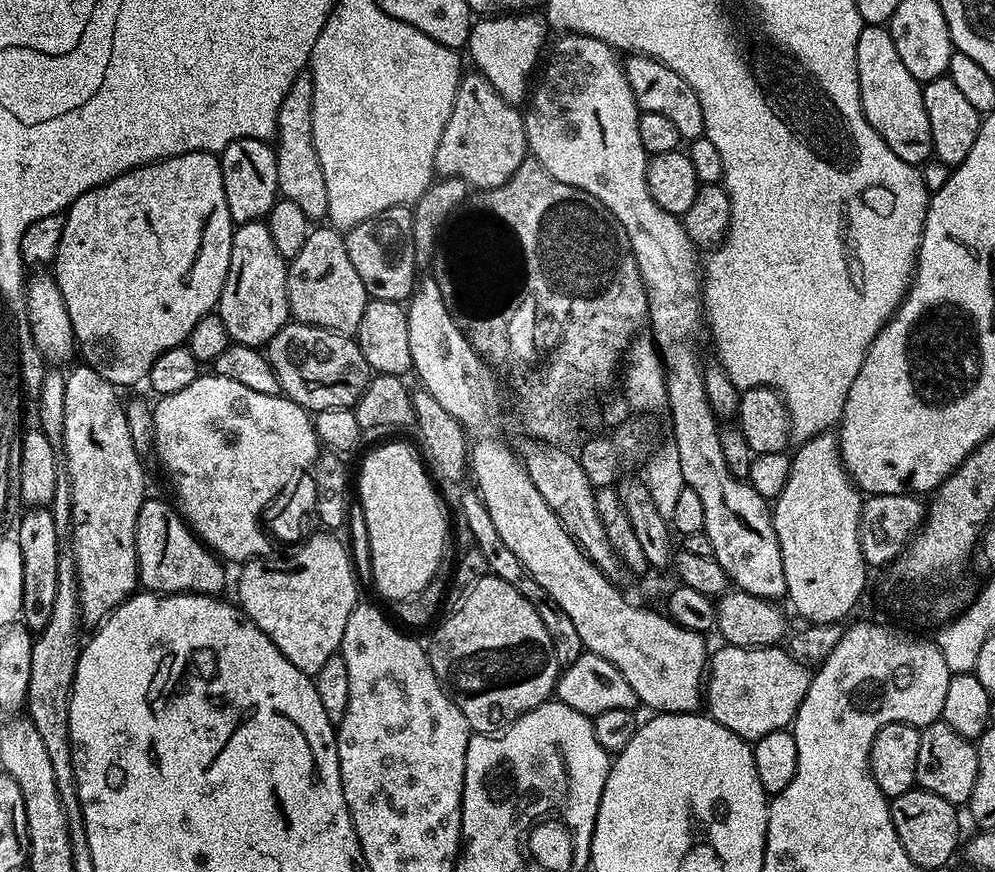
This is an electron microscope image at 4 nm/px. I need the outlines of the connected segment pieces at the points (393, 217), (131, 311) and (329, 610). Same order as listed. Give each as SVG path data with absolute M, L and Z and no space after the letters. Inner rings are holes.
M399 204L390 210L382 210L382 214L374 214L374 218L358 222L358 226L343 233L346 254L350 254L350 262L354 270L358 270L358 278L362 278L362 286L366 286L371 299L404 302L415 292L418 261L413 215L411 207Z
M183 152L177 156L171 156L165 160L158 160L154 164L143 164L141 168L135 168L129 172L123 172L120 176L114 177L110 182L106 182L102 186L98 186L94 190L90 190L86 194L82 194L70 207L66 209L64 216L64 229L62 230L62 242L58 242L58 250L54 261L54 279L58 290L62 294L62 298L66 302L66 311L70 313L70 326L74 326L74 338L76 339L76 347L79 355L84 355L83 363L89 368L93 368L98 374L102 374L102 378L106 378L106 382L123 386L123 384L136 384L147 381L150 366L154 366L154 362L166 350L171 348L179 348L188 339L188 335L194 330L196 323L202 317L209 315L219 305L220 295L222 294L222 286L226 282L226 274L230 270L230 250L232 249L232 234L234 225L230 218L230 206L226 206L226 190L222 186L222 170L220 169L220 158L214 152Z
M320 530L317 536L309 535L299 545L300 565L297 568L292 564L283 564L280 560L272 560L273 558L247 561L241 567L244 569L241 570L240 581L236 584L235 599L244 615L268 635L270 642L274 642L274 646L282 650L287 660L294 662L298 670L310 677L315 677L316 672L322 670L322 666L326 666L330 657L339 653L342 634L346 634L346 618L350 618L361 599L361 589L358 587L356 567L352 565L349 545L336 536L339 535L329 534L324 530Z

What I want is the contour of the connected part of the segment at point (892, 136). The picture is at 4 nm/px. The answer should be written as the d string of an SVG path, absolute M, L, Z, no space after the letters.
M883 24L867 25L858 34L856 47L858 62L858 86L862 110L866 114L866 122L878 130L882 142L902 158L902 162L910 162L917 166L933 159L932 139L930 138L930 118L926 118L926 102L921 81L906 70L902 58L898 58L898 49L894 46L894 38Z

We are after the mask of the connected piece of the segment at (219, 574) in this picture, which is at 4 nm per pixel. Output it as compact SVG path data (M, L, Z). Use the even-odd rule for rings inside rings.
M148 498L138 510L136 575L139 587L165 596L195 594L219 597L228 580L221 557L188 527L184 517L169 501L168 504L164 500Z

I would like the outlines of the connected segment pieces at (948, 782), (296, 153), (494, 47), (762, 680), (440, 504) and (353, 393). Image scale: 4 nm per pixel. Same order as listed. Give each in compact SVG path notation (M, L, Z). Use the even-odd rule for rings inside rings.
M942 718L925 723L918 742L917 785L938 794L938 798L946 798L946 802L964 806L972 799L977 778L978 754L975 743L958 734L958 730L951 728Z
M302 74L290 86L286 98L282 98L282 106L278 110L278 122L274 147L278 162L278 186L283 199L294 202L294 206L302 209L309 221L320 222L327 217L326 178L322 174L322 162L318 162L316 143L314 142L314 86L311 75Z
M523 12L488 16L475 21L472 25L466 48L467 51L470 50L475 62L473 65L508 104L519 105L527 97L530 88L528 78L532 71L533 73L537 71L541 63L542 53L545 51L546 24L541 17L540 20L536 14ZM540 51L542 51L541 56Z
M724 644L710 656L706 712L713 720L726 726L726 730L755 742L766 738L766 734L785 731L791 725L811 681L809 669L787 647L743 648Z
M380 444L364 461L360 464L360 496L358 502L364 511L366 518L366 530L370 534L370 558L372 559L372 584L382 595L388 599L388 602L395 602L400 599L410 598L412 594L422 591L428 583L438 576L441 571L440 563L444 560L444 543L448 540L448 508L444 505L444 500L440 497L438 489L432 485L433 477L422 459L421 453L416 452L408 444Z
M289 322L282 330L278 330L278 334L274 334L274 338L266 346L266 355L270 366L280 379L281 393L295 404L307 408L312 414L335 408L352 408L360 401L361 394L374 375L366 358L362 358L359 344L351 335L299 322Z

